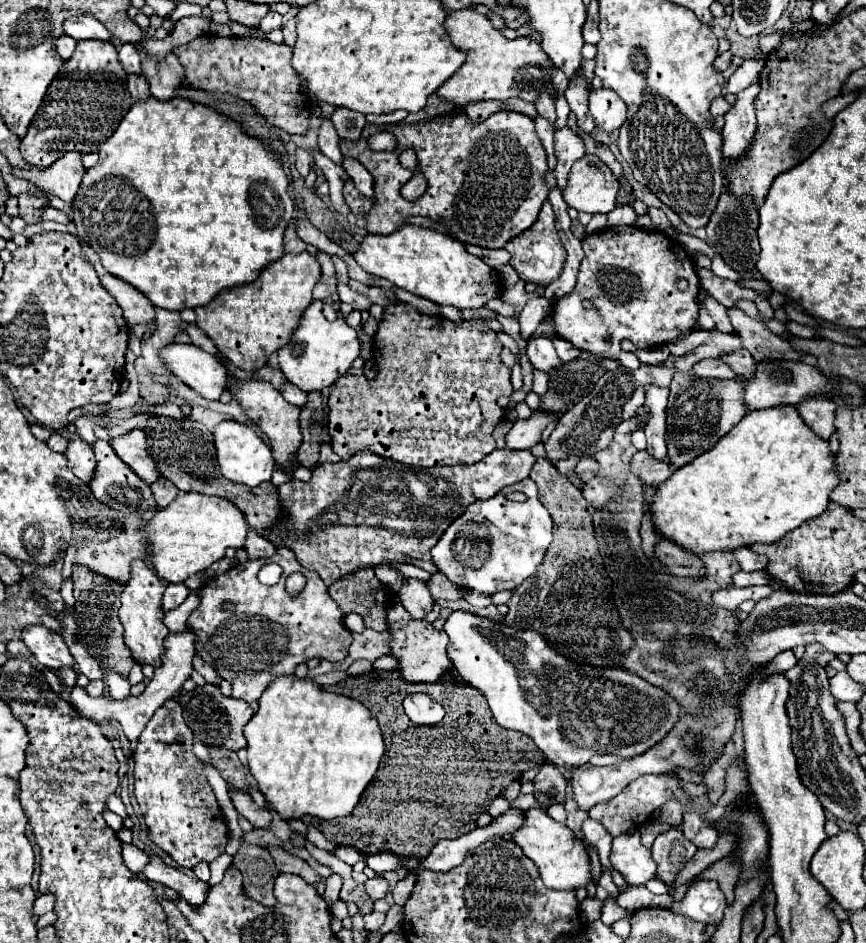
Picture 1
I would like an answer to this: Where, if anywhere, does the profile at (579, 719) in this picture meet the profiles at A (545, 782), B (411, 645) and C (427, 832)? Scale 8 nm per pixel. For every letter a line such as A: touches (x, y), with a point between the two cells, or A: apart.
A: touches (551, 762)
B: touches (446, 648)
C: touches (507, 728)

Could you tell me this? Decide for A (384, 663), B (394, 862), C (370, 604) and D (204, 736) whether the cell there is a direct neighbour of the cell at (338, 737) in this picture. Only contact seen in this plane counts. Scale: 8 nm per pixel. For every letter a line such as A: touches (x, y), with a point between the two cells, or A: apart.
A: apart
B: apart
C: apart
D: touches (243, 730)

